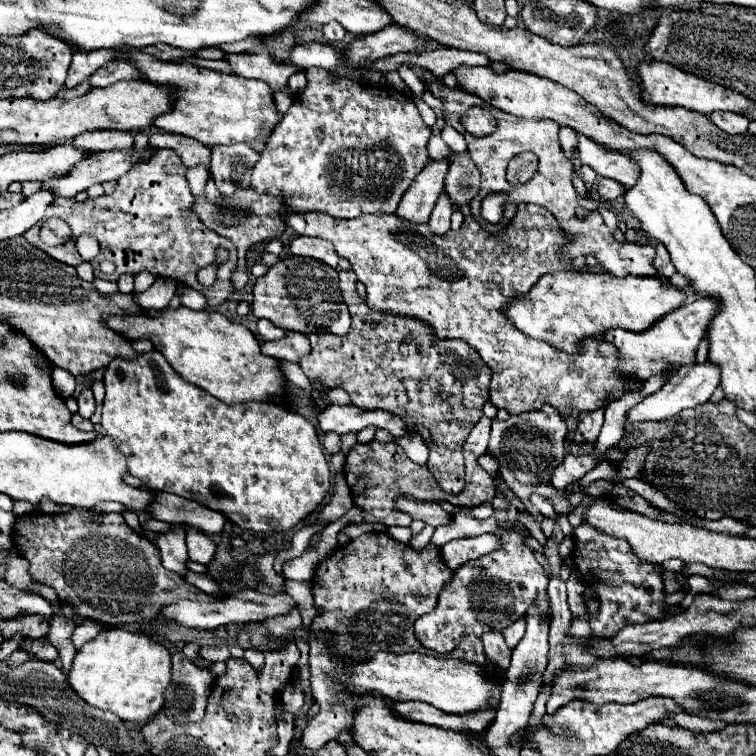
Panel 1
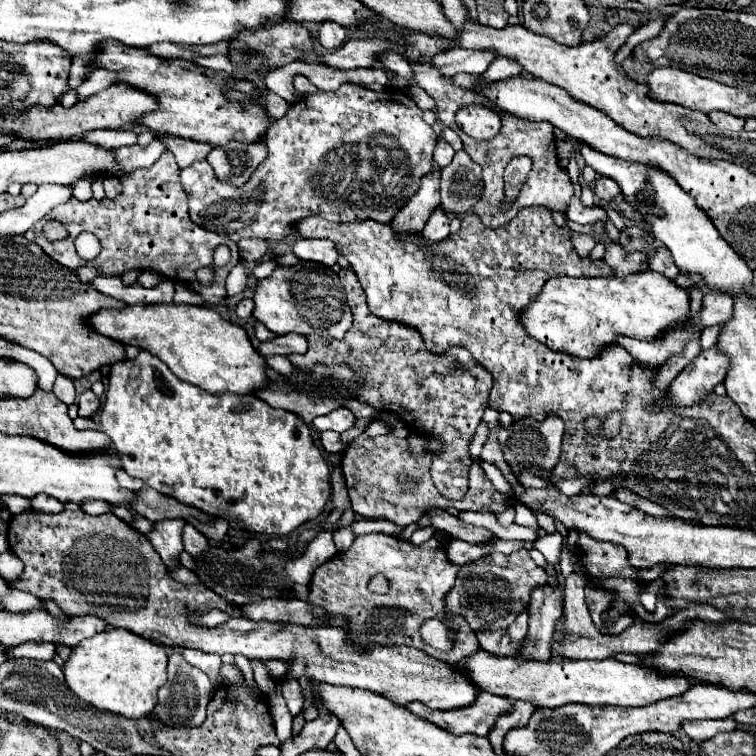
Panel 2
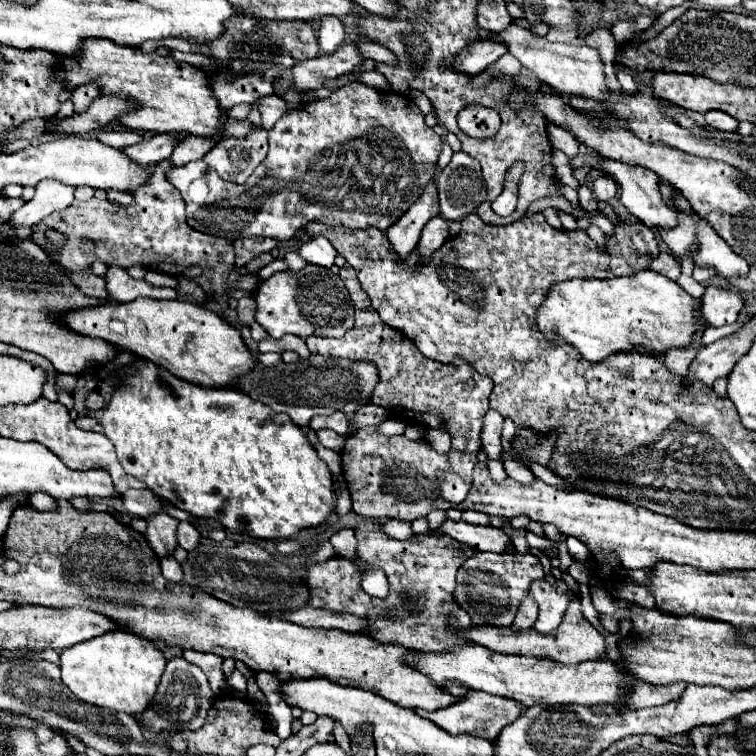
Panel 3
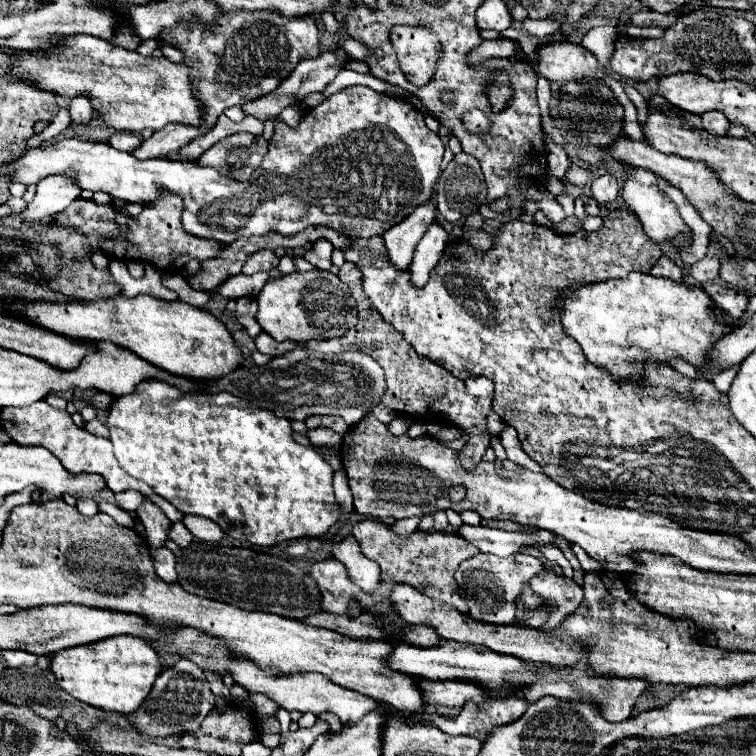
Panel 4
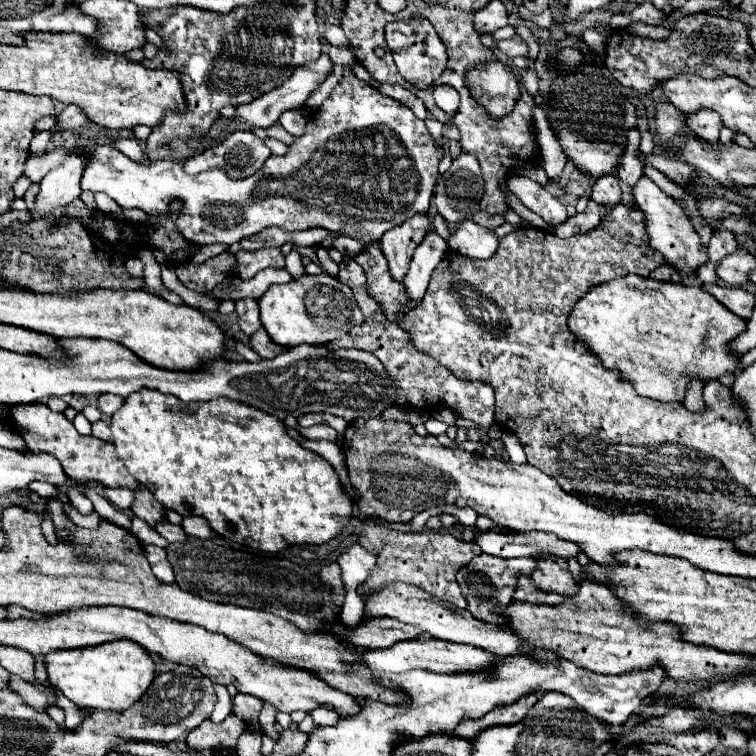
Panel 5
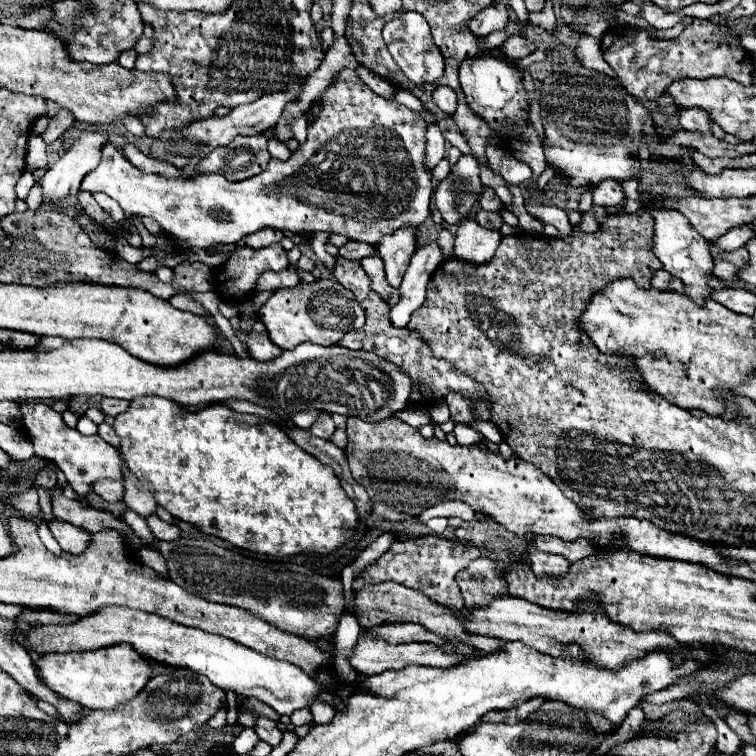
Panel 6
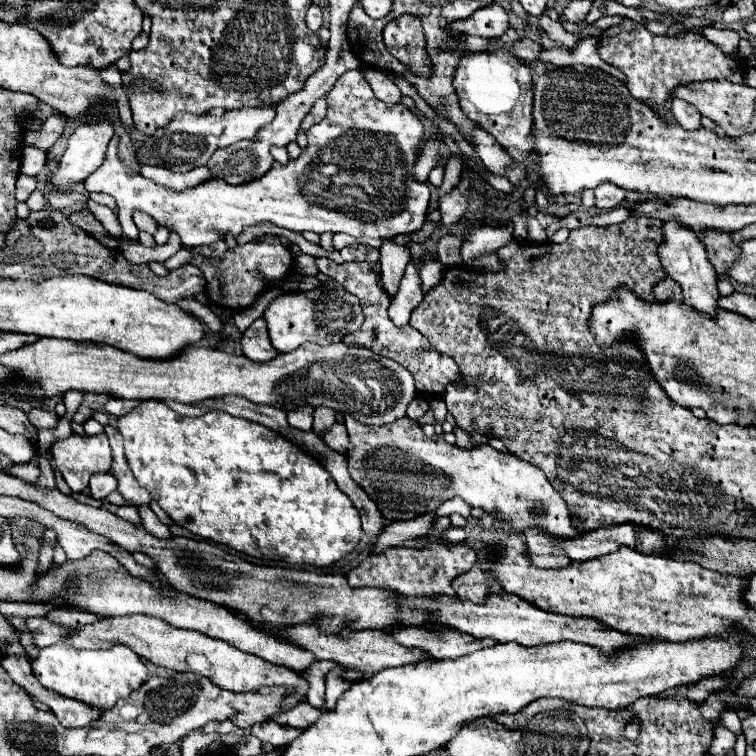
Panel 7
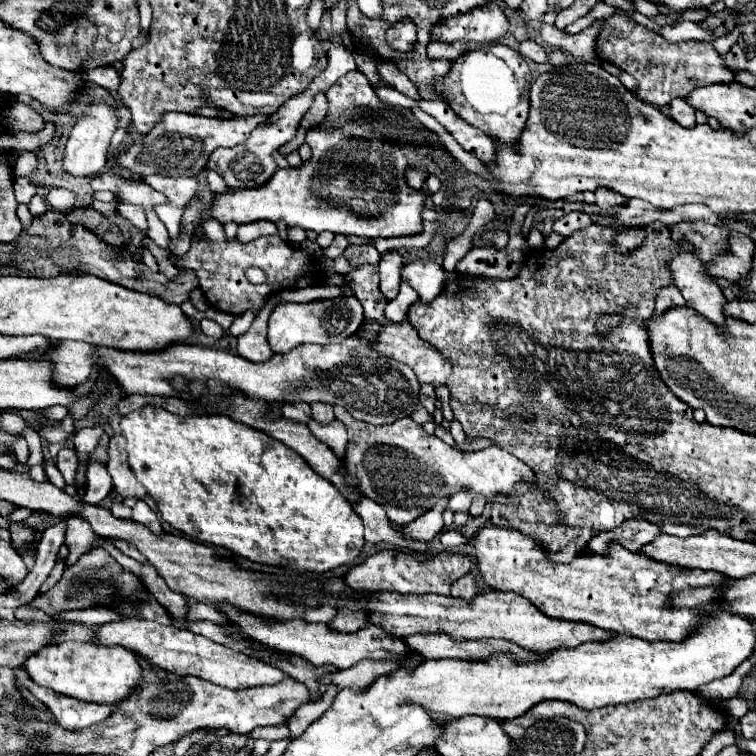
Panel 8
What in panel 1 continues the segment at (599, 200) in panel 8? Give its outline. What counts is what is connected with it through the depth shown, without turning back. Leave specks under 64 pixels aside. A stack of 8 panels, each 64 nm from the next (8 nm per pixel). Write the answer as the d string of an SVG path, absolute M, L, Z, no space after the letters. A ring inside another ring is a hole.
M598 178L596 180L596 192L602 200L612 202L624 194L624 186L616 180L610 180L610 178Z

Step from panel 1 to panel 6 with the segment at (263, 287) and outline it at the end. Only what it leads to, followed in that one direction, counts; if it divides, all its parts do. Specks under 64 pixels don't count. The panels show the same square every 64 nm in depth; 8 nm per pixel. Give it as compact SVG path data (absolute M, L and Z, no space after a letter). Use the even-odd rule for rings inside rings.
M318 278L314 280L312 284L306 284L306 282L298 282L298 286L294 288L280 288L280 290L274 290L274 294L264 302L264 306L260 308L260 314L258 318L264 322L272 342L282 348L282 350L292 350L296 348L298 344L302 342L312 342L312 344L320 344L320 346L332 346L336 342L342 340L342 336L348 332L348 330L356 330L356 328L362 328L364 322L366 322L366 316L364 316L364 310L358 306L354 294L340 286L338 282L330 280L330 278Z

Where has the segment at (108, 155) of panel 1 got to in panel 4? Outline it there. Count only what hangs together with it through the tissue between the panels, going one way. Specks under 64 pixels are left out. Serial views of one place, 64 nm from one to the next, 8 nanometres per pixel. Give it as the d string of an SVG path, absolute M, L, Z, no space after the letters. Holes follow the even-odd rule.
M174 124L174 128L164 128L160 132L154 132L152 138L144 140L142 146L138 146L132 156L138 160L150 160L150 158L166 158L172 150L180 150L190 140L202 136L202 132L196 132L194 128L184 128L184 124Z

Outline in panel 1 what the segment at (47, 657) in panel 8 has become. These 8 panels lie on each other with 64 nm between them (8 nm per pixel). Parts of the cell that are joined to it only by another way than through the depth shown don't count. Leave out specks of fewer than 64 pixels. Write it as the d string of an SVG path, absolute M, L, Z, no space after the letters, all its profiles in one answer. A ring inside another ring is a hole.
M122 628L102 630L92 644L76 652L70 684L90 706L110 710L126 722L144 722L164 706L164 690L172 684L170 652L148 634L132 634Z

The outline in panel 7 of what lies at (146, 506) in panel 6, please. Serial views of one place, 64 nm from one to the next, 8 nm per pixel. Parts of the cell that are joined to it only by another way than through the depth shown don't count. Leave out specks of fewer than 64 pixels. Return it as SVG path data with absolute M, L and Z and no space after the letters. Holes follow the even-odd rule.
M104 426L104 434L110 440L112 446L112 456L114 456L114 468L112 474L118 478L118 492L136 508L140 506L150 506L152 496L148 490L144 490L138 480L134 478L132 470L128 468L128 462L124 458L124 450L122 450L122 436L116 428L112 426Z

